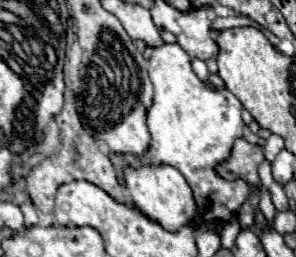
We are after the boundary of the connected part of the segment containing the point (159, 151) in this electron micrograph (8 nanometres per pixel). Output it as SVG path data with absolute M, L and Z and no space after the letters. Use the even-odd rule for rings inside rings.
M178 44L154 48L154 54L148 60L148 74L154 84L154 102L148 110L152 142L140 156L140 162L170 164L178 168L192 188L198 206L192 224L216 224L216 228L222 230L236 218L250 192L250 186L244 180L228 182L214 172L214 166L230 156L234 140L242 138L242 104L230 90L202 82L190 66L190 56Z

